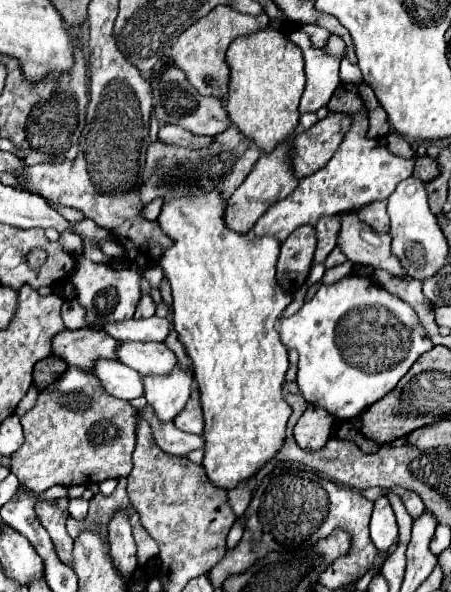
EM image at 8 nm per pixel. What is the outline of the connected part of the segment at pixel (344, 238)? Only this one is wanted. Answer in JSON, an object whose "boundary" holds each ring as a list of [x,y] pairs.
{"boundary":[[[355,212],[341,214],[341,230],[337,234],[337,246],[355,264],[365,264],[373,268],[383,268],[391,274],[405,276],[399,260],[391,252],[391,236],[381,234],[381,244],[373,246],[361,238],[361,220]]]}

